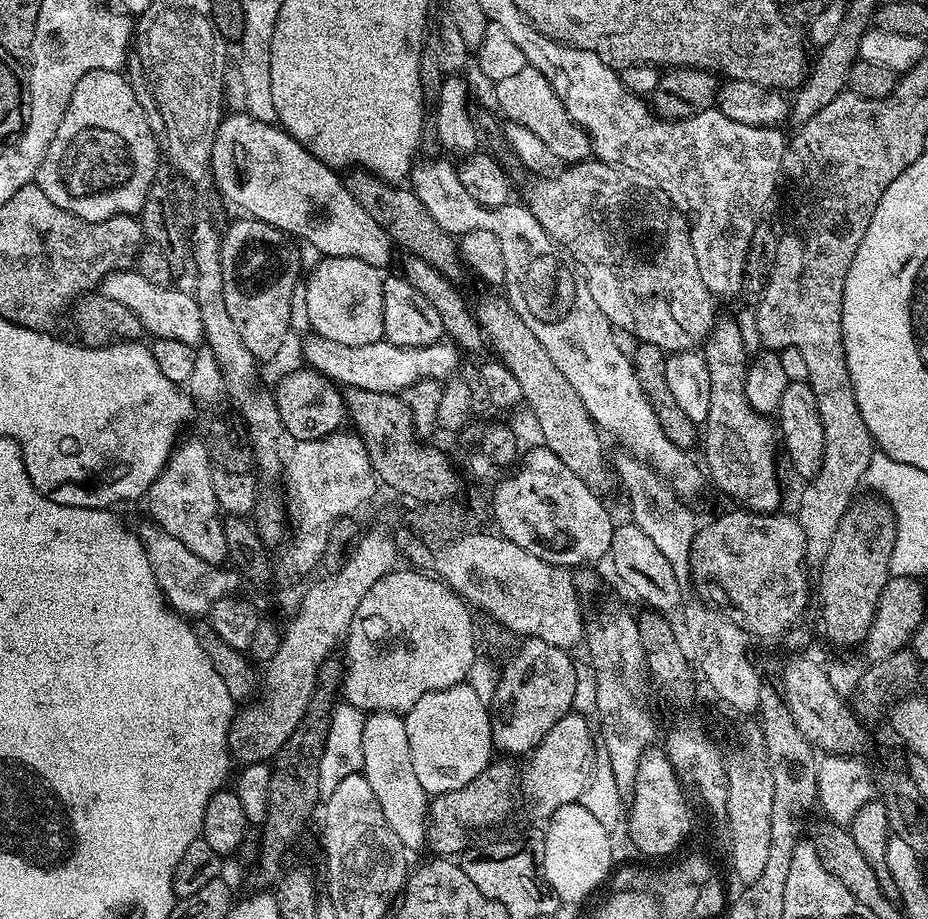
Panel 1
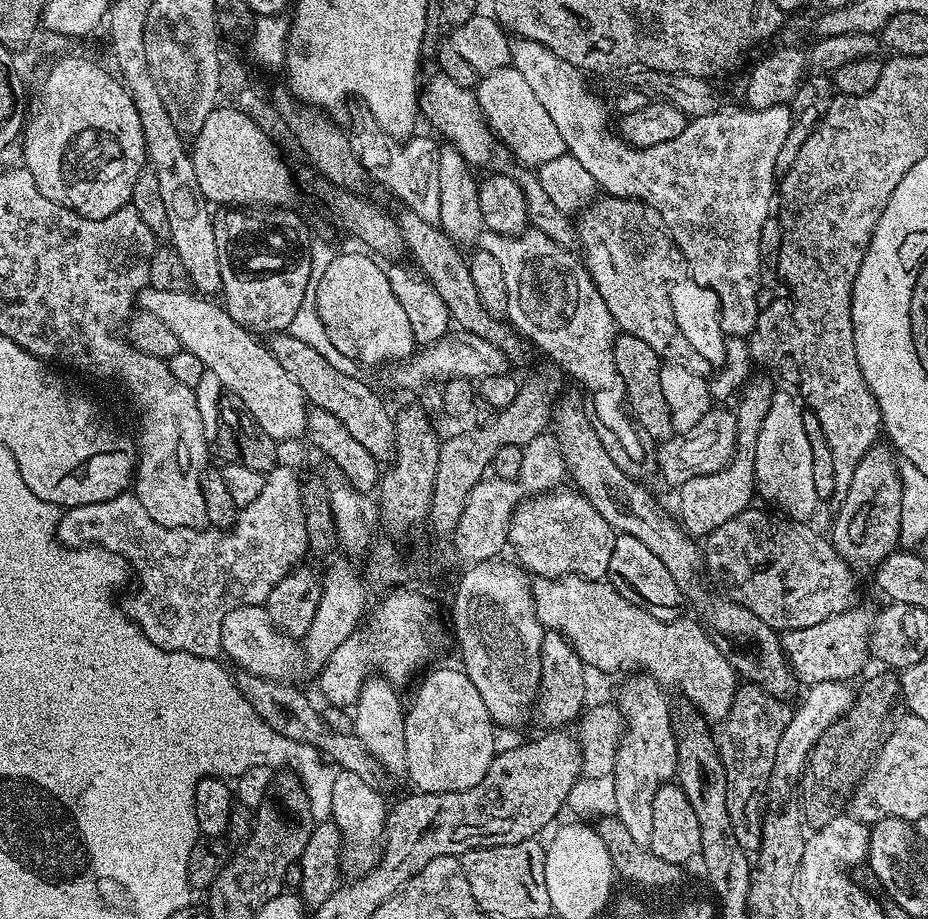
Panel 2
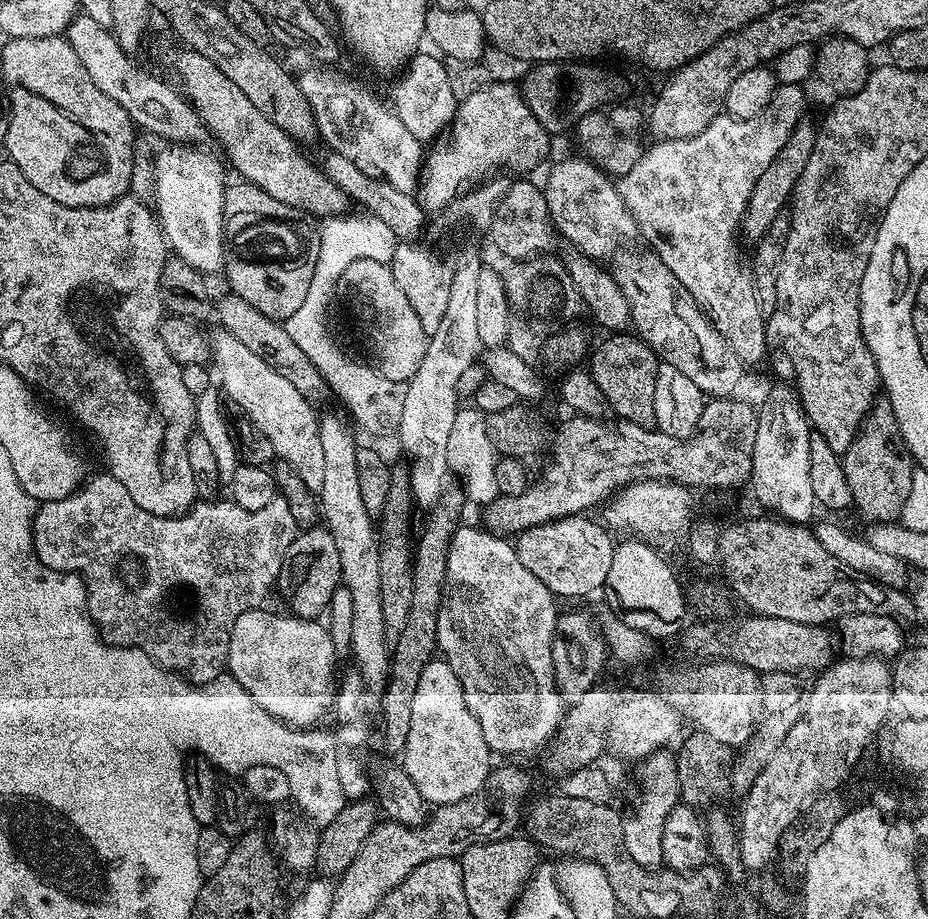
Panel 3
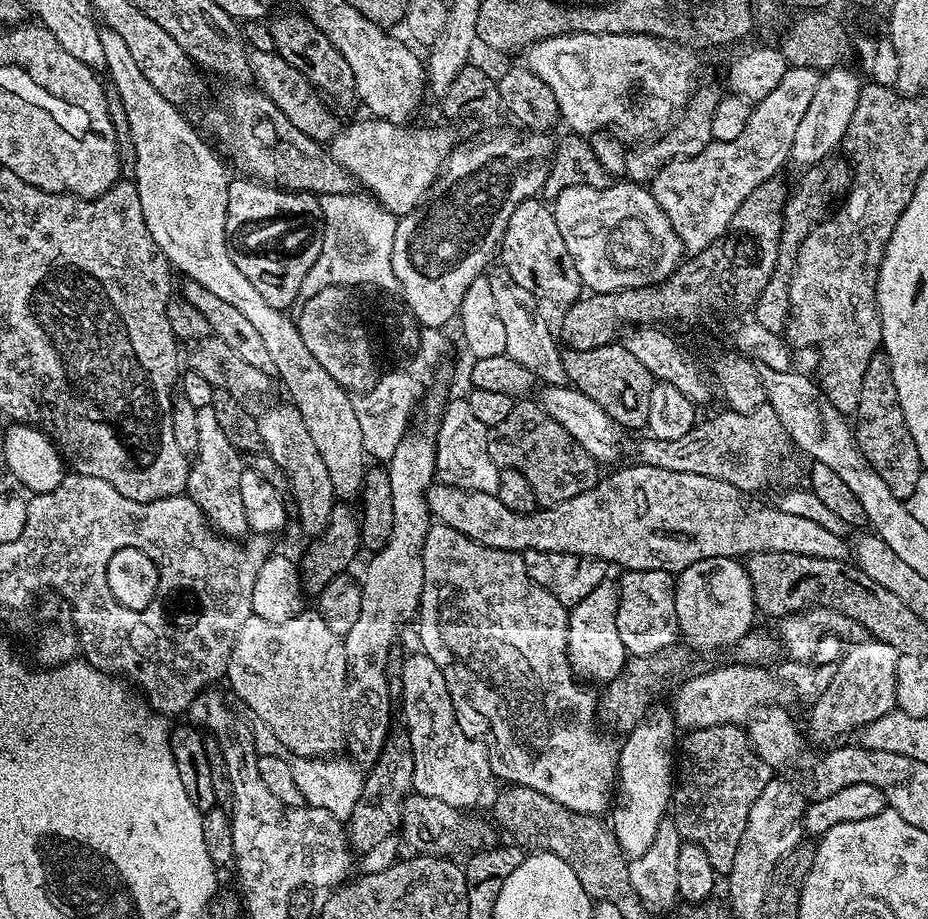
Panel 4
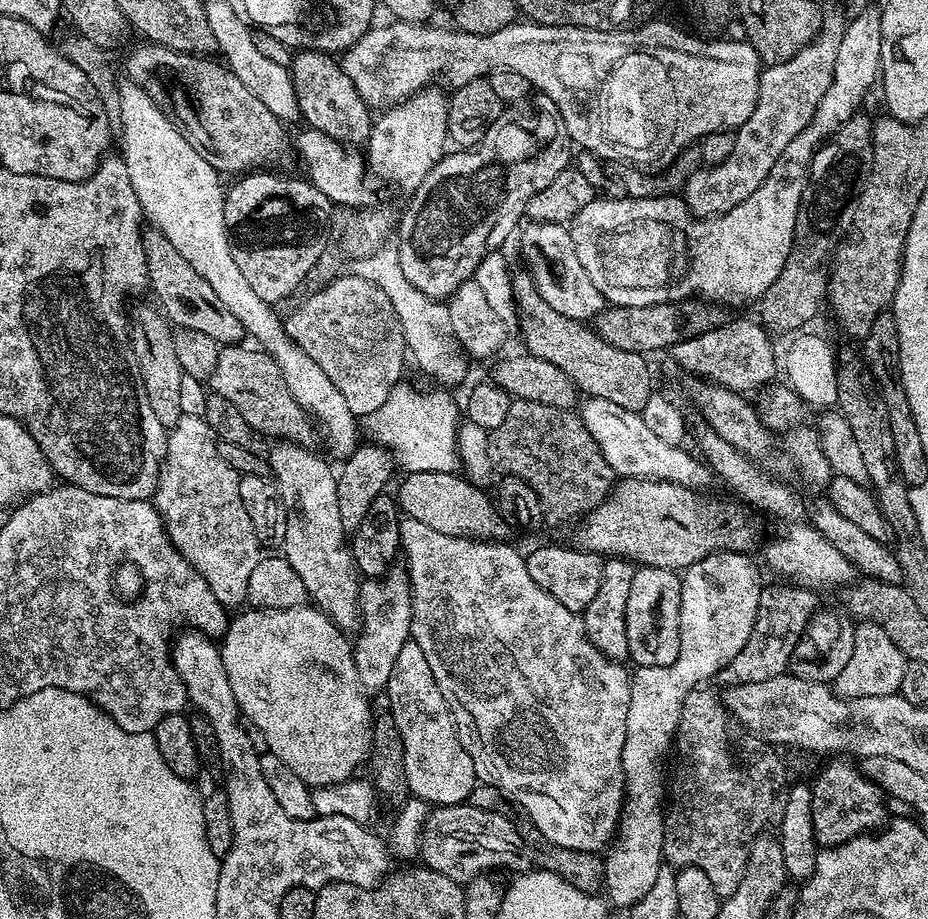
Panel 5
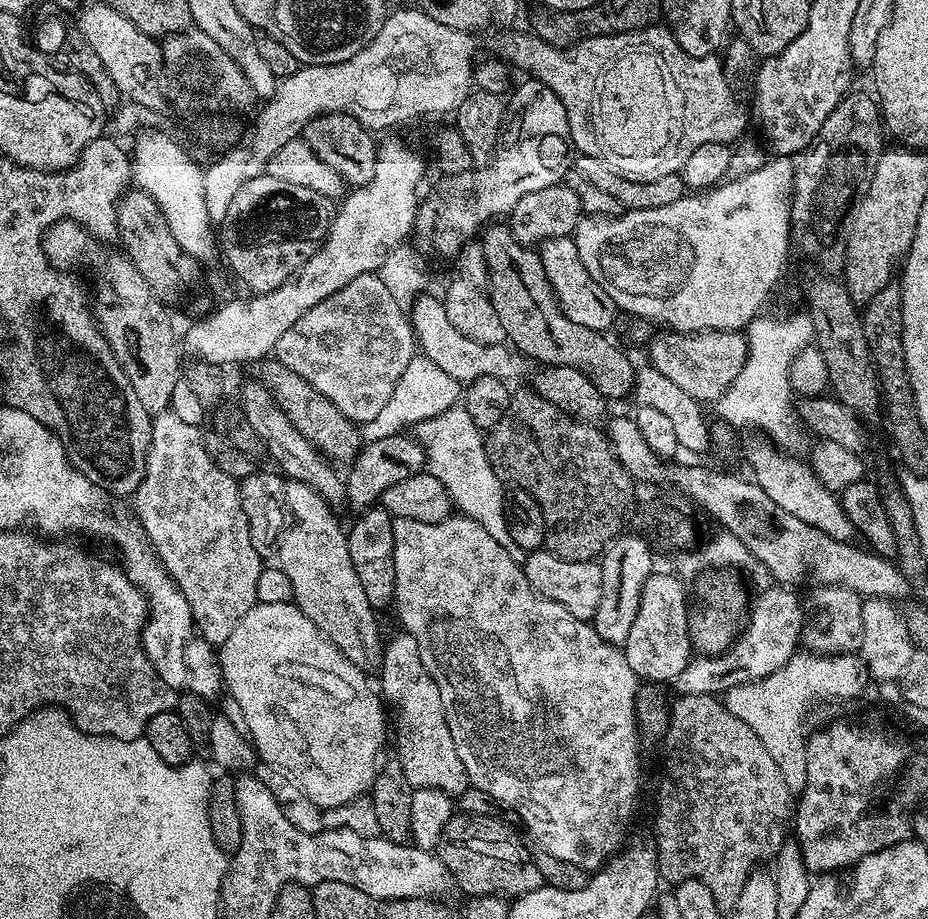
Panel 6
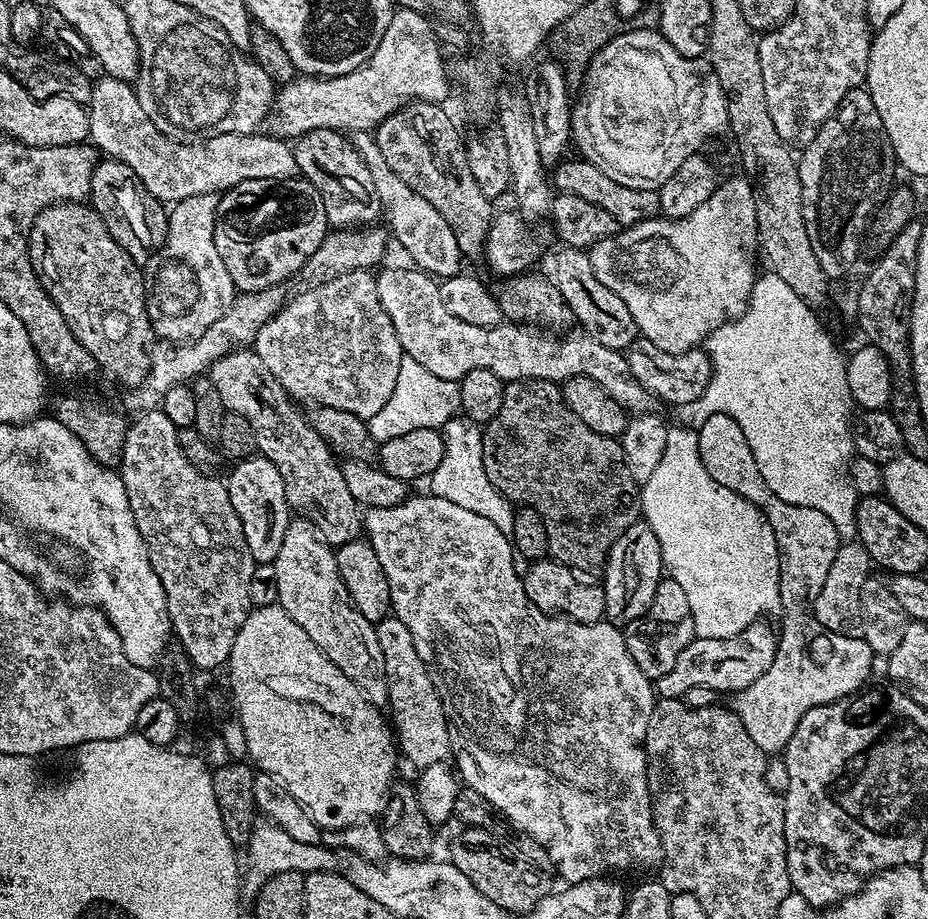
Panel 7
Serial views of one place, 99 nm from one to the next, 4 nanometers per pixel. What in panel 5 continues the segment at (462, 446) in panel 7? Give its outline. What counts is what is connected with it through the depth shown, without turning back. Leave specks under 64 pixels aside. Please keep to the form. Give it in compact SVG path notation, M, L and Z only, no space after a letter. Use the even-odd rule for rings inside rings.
M405 386L396 387L386 402L378 406L369 416L363 417L362 424L373 441L381 448L388 449L393 457L404 467L405 473L410 472L453 472L458 468L457 459L457 436L462 425L462 408L456 405L456 400L451 396L451 391L436 390L440 392L428 392L423 396L420 392L415 392L412 388Z

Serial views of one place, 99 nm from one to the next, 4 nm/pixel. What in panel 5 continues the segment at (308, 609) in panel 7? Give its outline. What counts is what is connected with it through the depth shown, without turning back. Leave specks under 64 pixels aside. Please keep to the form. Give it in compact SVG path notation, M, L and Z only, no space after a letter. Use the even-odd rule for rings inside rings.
M280 442L271 449L270 463L276 489L282 494L282 502L288 511L286 538L282 545L282 555L294 566L298 578L308 591L308 599L319 608L337 628L349 630L360 623L360 585L356 565L353 561L346 533L342 526L342 518L338 514L338 490L336 489L337 473L322 457L319 451L303 448L293 442Z

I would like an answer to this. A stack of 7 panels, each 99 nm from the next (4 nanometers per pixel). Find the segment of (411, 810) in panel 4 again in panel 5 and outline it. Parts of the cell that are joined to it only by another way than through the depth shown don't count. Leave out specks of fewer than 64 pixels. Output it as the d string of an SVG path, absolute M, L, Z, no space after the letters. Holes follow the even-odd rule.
M469 802L433 807L422 830L419 859L461 886L479 876L495 873L495 868L509 868L512 874L523 873L529 867L528 848L519 830L496 811L478 809Z

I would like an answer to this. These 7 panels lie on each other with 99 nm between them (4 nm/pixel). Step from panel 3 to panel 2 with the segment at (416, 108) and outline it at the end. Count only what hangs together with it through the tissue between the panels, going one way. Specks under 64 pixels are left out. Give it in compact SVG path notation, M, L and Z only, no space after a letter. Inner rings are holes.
M436 70L433 73L425 84L423 81L420 92L420 110L423 119L428 119L448 139L445 141L467 158L469 165L490 163L496 156L498 139L484 119L483 111L476 101L475 91L458 86L458 83L448 78L442 71Z

